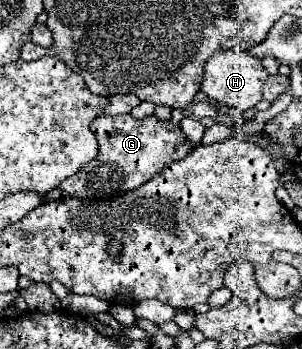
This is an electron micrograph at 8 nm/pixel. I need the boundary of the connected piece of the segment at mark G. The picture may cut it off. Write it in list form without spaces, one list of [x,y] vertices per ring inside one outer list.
[[[100,115],[92,121],[90,129],[98,139],[100,153],[76,175],[62,181],[60,189],[64,195],[78,195],[82,199],[106,199],[122,195],[144,185],[170,161],[182,159],[194,149],[188,137],[182,133],[180,125],[174,125],[172,121],[158,121],[154,115],[146,119],[134,119],[132,115]]]

